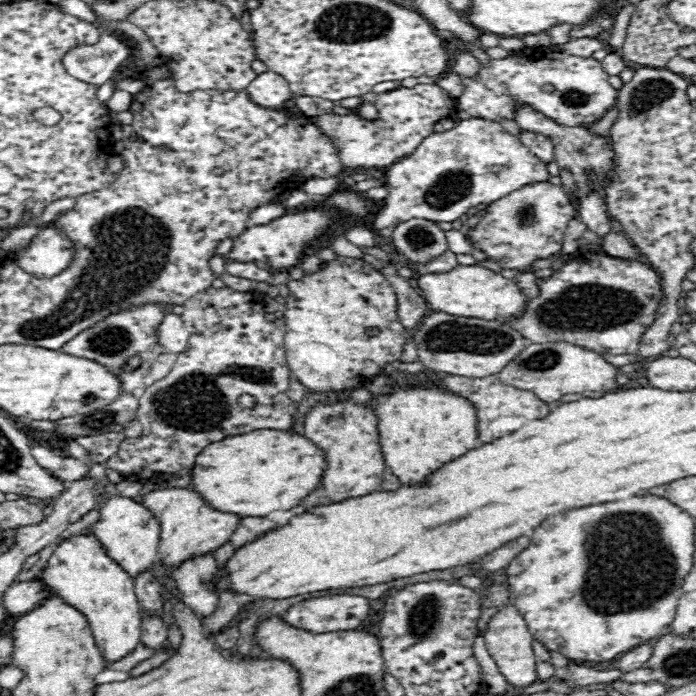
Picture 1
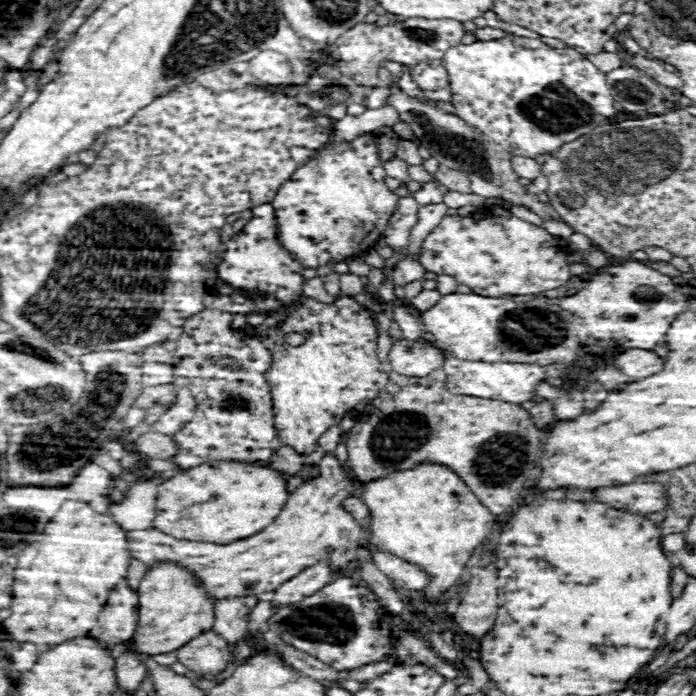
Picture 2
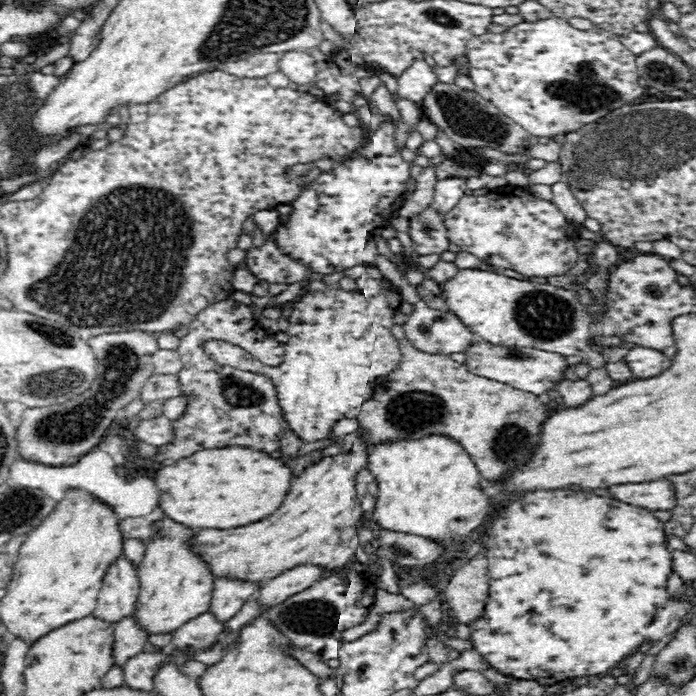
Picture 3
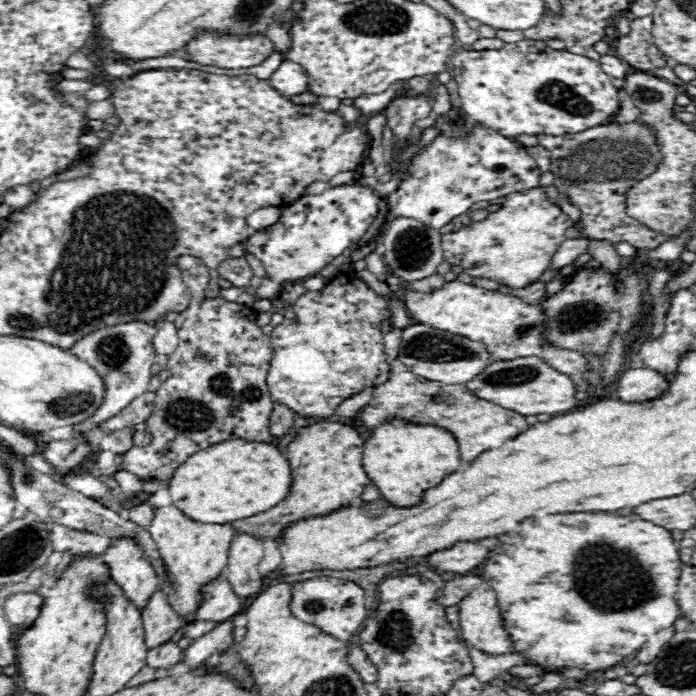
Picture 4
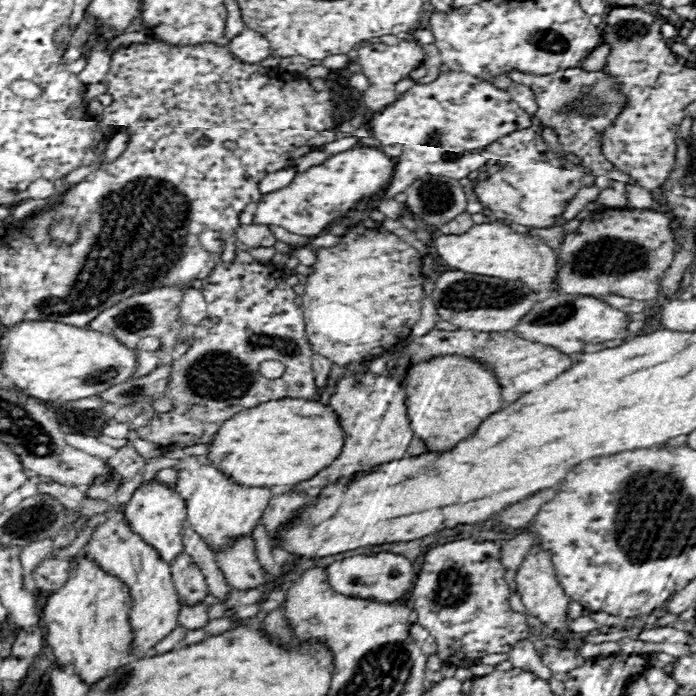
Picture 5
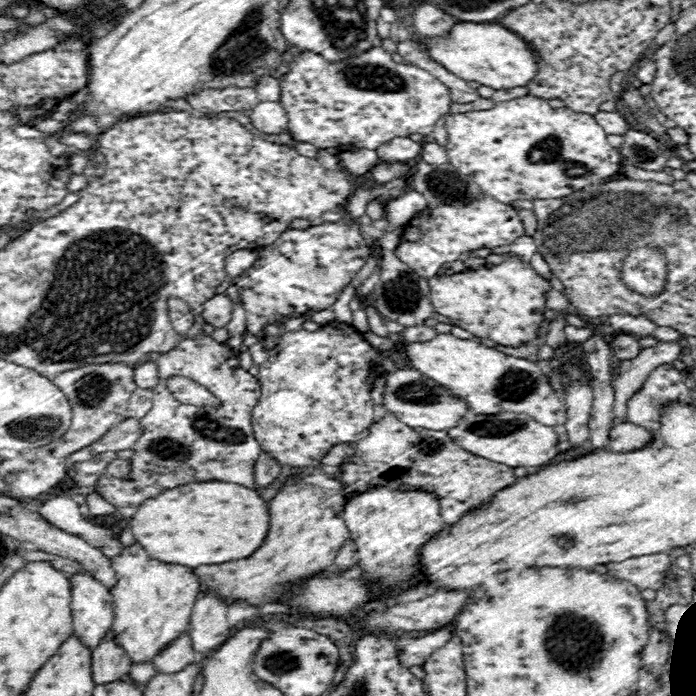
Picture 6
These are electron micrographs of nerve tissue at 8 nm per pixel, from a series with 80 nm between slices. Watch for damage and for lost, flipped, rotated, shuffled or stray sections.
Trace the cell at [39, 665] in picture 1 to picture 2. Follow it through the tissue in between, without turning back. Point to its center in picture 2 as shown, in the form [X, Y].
[60, 582]

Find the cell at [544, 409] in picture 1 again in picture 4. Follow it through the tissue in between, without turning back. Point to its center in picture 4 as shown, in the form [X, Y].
[478, 425]

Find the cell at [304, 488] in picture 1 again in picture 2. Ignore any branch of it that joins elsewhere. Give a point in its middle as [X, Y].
[216, 504]

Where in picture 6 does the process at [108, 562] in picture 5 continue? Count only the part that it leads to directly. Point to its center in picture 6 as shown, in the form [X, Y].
[66, 681]

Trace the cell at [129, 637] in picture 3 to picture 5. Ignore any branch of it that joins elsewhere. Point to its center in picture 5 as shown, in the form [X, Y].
[191, 585]

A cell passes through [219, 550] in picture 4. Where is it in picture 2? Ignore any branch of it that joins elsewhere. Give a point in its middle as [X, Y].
[175, 607]

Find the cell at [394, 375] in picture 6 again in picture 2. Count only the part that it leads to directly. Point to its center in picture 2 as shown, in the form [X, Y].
[410, 358]

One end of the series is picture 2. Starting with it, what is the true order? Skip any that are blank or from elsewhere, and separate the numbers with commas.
2, 3, 6, 4, 5, 1

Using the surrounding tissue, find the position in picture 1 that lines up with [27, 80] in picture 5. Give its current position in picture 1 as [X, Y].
[45, 107]

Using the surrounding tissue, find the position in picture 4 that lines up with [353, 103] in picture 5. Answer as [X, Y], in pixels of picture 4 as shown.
[377, 147]

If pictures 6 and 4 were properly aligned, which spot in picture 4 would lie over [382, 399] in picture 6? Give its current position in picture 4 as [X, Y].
[393, 355]

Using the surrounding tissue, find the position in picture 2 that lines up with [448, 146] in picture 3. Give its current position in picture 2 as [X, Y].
[427, 166]

